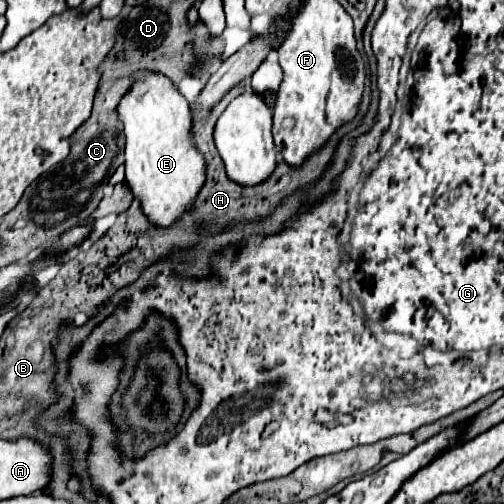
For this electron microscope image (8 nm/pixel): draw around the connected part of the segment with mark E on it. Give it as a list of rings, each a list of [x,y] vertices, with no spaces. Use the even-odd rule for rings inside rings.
[[[136,71],[132,83],[122,95],[116,115],[126,137],[126,183],[140,199],[144,215],[158,227],[168,227],[186,211],[204,185],[204,157],[190,141],[190,107],[174,83],[158,71]],[[172,133],[184,133],[188,139],[172,143]]]

